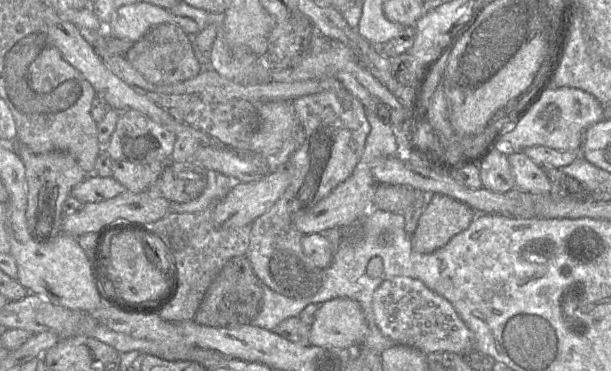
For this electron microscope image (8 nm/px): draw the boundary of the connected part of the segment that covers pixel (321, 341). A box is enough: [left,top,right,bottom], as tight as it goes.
[309,297,366,350]

